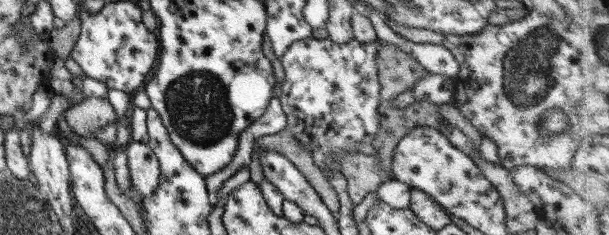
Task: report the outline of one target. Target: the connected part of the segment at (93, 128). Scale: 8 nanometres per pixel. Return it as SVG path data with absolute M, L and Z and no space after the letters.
M85 97L63 114L71 130L83 138L95 139L97 130L118 122L117 112L107 98Z

